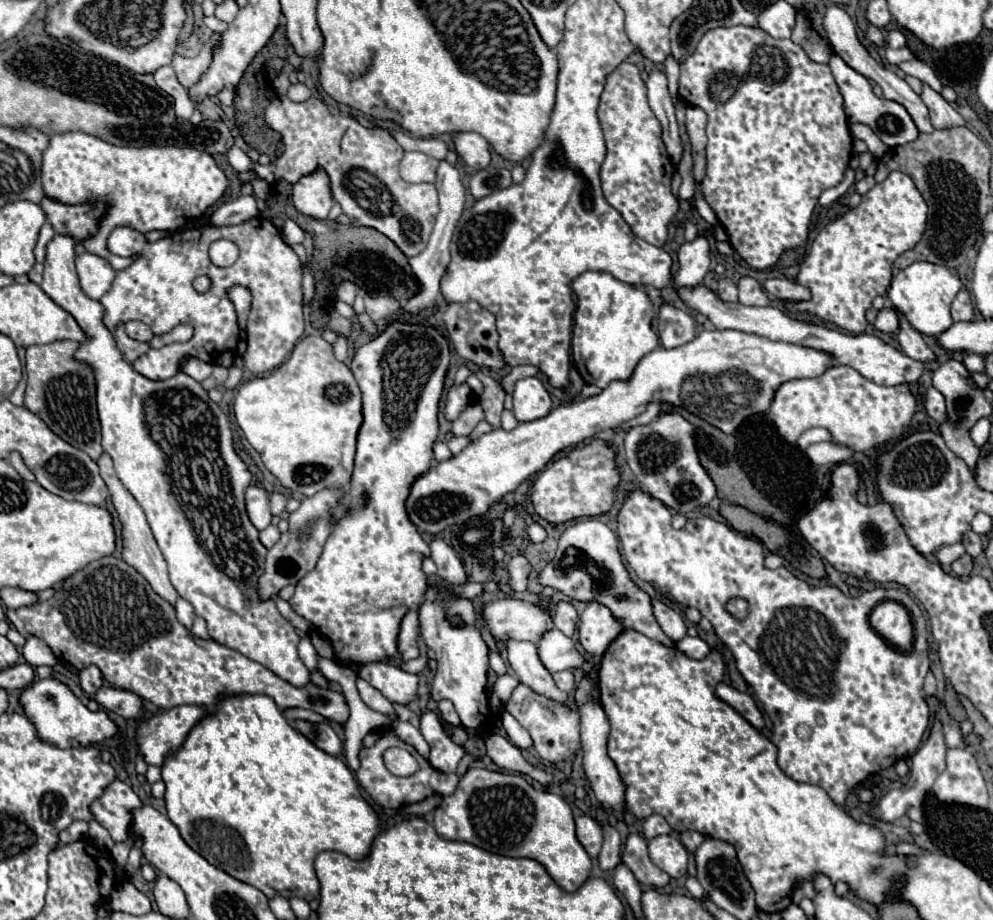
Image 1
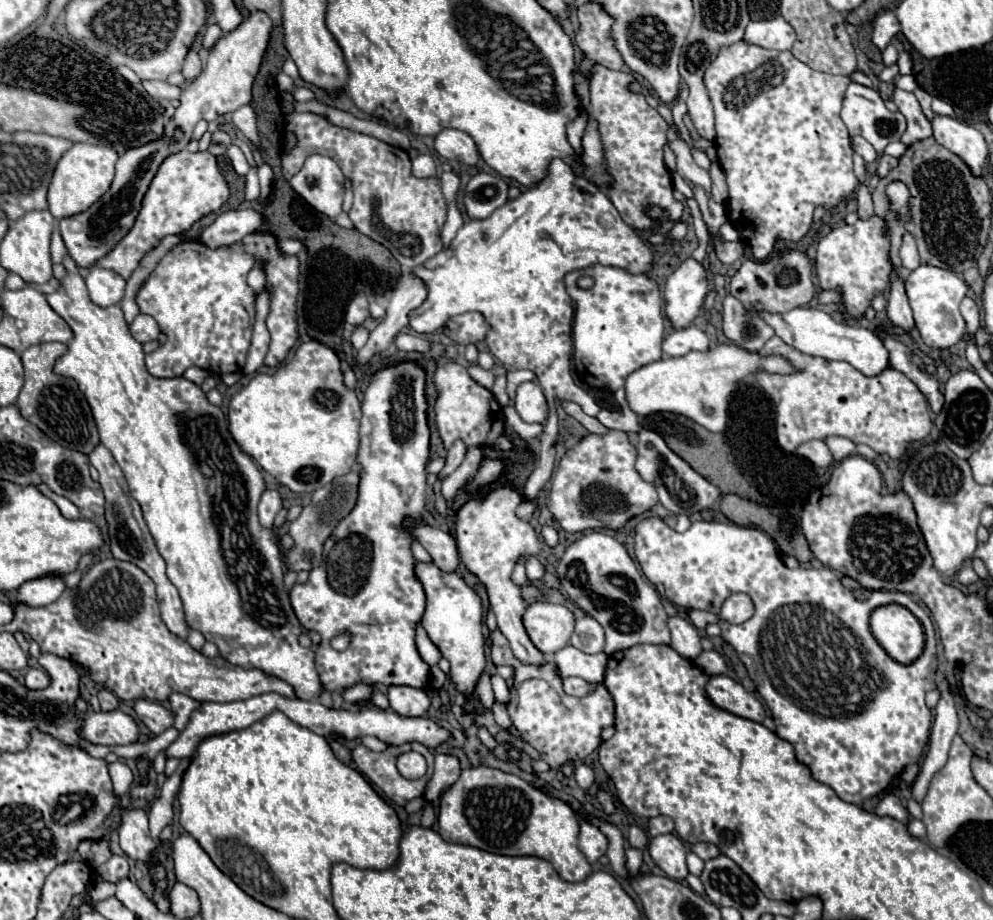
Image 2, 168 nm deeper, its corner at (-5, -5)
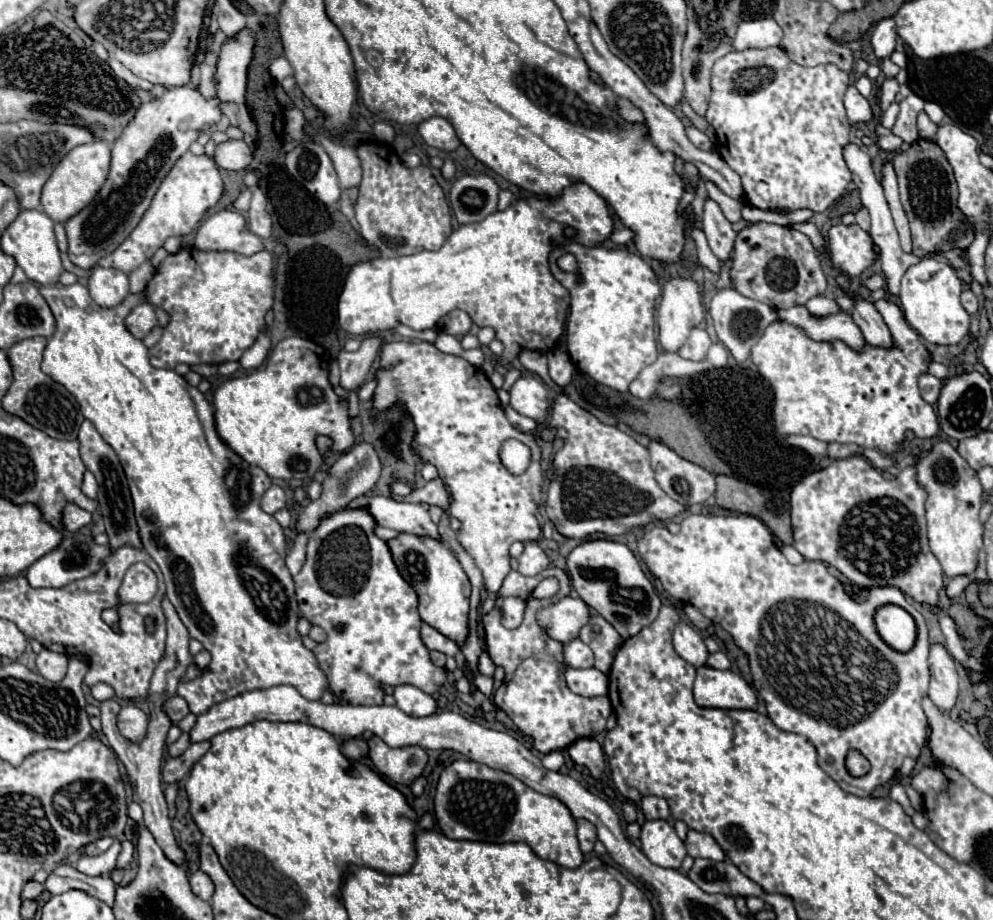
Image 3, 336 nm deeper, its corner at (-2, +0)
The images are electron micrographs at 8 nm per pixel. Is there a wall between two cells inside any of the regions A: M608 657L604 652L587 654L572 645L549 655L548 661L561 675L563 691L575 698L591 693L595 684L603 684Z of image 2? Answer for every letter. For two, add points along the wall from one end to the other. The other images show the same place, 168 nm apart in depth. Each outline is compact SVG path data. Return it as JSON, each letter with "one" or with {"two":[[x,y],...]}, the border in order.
{"A":{"two":[[562,679],[565,676],[575,675],[594,684]]}}

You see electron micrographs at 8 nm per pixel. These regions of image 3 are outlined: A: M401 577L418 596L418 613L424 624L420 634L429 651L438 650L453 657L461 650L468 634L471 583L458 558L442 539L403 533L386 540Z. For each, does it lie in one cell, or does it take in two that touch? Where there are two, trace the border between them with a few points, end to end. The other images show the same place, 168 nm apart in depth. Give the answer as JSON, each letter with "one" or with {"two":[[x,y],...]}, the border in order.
{"A":{"two":[[424,623],[432,625],[441,633],[450,637],[460,647]]}}

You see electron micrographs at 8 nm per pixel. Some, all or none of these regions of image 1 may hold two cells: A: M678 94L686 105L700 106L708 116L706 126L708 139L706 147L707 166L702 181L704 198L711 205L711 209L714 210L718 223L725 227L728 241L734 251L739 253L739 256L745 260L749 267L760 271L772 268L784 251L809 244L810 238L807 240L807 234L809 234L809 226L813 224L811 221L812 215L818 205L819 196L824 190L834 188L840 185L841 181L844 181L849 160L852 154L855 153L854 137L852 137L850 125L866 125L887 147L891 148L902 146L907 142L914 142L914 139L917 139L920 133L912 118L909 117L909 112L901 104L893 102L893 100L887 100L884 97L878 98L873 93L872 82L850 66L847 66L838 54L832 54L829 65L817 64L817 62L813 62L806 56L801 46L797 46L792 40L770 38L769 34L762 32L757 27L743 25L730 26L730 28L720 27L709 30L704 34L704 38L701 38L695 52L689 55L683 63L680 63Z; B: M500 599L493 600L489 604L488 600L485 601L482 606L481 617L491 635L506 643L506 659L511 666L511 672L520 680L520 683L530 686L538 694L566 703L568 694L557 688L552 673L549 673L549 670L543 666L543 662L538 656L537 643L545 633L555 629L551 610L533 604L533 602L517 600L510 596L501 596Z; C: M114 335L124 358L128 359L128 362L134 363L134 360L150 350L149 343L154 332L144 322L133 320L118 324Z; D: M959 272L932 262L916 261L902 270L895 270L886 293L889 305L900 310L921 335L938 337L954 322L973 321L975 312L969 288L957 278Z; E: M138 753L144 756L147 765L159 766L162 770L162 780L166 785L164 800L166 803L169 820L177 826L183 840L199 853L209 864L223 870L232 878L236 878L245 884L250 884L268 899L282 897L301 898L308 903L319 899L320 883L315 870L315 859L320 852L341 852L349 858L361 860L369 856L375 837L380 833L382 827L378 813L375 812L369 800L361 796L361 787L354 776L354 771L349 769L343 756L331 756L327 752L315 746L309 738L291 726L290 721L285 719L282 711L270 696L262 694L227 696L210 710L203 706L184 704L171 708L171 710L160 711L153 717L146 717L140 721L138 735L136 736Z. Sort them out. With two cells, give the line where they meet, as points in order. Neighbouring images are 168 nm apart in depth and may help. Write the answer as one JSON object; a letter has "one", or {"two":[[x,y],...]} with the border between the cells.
{"A":{"two":[[829,65],[828,67],[841,96],[841,108],[846,120],[850,124]]},"B":{"two":[[506,642],[510,637],[536,643]]},"C":{"two":[[124,323],[123,329],[130,337],[148,343]]},"D":{"two":[[963,286],[950,303],[949,311],[954,321]]},"E":{"two":[[211,710],[188,732],[180,747],[164,760],[161,767]]}}

